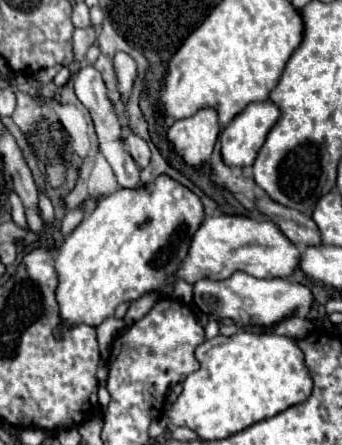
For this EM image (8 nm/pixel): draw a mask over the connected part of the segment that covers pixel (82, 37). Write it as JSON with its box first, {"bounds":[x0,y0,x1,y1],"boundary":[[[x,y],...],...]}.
{"bounds":[74,26,96,62],"boundary":[[[92,26],[88,28],[76,28],[74,30],[74,54],[76,54],[76,62],[84,62],[86,58],[86,50],[96,42],[96,32]]]}

